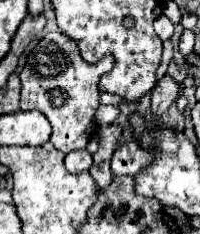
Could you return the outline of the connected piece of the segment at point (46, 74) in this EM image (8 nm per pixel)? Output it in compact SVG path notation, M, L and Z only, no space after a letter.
M49 31L39 39L37 47L29 53L25 69L21 71L21 109L41 111L53 125L51 143L61 153L75 149L85 149L91 135L95 133L95 109L99 107L99 79L105 71L111 71L115 59L111 55L103 57L99 63L91 65L83 61L73 39L61 31Z

